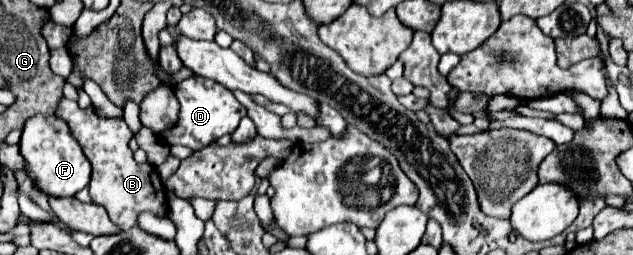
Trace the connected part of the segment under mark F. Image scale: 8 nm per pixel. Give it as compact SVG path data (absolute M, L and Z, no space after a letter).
M32 116L24 126L20 138L20 154L24 158L24 172L34 180L34 186L46 196L74 196L90 182L90 162L76 138L70 134L64 120L58 116Z

